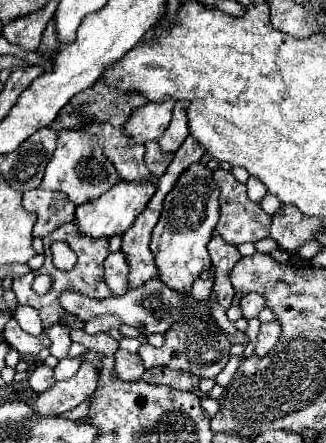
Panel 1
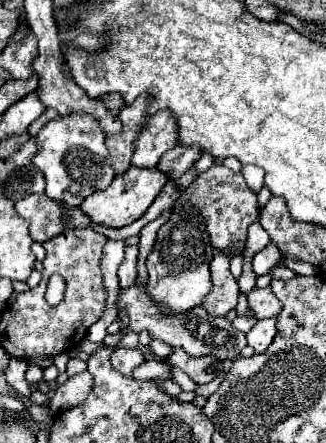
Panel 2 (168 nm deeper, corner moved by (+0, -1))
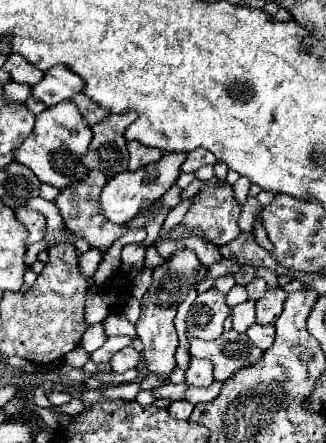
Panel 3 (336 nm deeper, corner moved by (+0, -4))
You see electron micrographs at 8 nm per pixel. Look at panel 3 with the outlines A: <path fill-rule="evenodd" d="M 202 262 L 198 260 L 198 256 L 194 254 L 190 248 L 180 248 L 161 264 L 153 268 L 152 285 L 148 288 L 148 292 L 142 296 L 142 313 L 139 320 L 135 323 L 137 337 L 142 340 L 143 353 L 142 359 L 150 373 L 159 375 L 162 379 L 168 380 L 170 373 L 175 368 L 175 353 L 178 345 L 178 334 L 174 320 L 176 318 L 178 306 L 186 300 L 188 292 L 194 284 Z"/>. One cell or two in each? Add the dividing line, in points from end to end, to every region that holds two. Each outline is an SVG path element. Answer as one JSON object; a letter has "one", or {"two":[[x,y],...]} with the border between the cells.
{"A":"one"}

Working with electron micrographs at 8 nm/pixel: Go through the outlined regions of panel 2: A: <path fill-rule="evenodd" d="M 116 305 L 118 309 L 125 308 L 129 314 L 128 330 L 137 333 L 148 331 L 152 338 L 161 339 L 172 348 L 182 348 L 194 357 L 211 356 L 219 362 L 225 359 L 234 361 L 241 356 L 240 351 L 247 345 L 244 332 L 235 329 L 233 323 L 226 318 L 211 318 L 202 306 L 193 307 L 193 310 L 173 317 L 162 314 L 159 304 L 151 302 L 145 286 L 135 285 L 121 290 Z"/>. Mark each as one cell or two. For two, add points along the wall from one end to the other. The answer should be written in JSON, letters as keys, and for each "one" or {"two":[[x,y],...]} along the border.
{"A":"one"}

